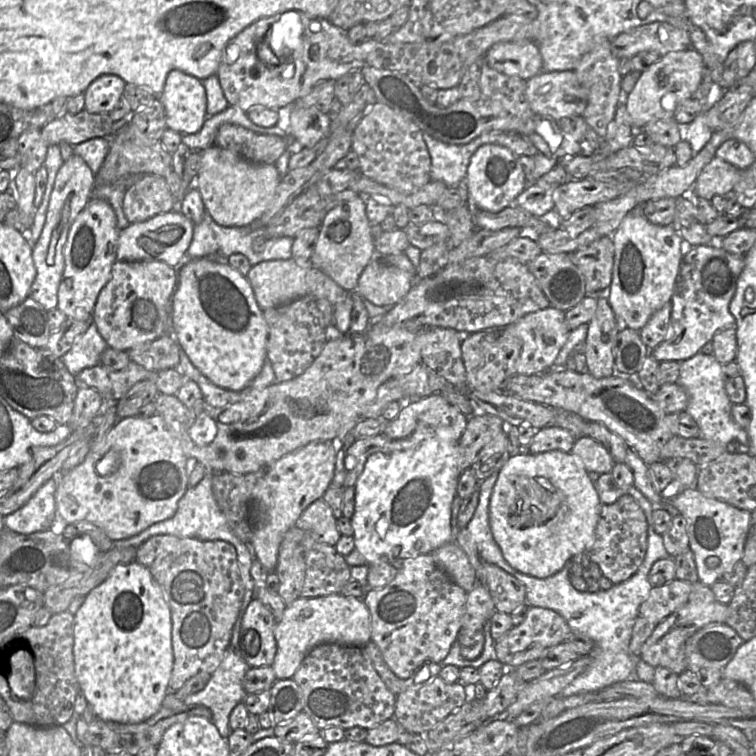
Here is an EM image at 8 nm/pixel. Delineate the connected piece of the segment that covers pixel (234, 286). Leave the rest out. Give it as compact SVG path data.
M201 257L185 259L177 268L177 285L171 299L171 334L175 338L181 350L183 350L192 364L198 368L211 382L219 387L241 391L245 389L261 372L266 360L266 348L268 340L268 327L263 316L263 309L256 301L253 289L246 276L232 268L226 261L214 257Z

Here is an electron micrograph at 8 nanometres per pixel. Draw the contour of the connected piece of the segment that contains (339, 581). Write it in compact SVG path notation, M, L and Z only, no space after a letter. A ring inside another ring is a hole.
M306 533L302 539L302 553L306 564L301 597L314 598L340 594L351 580L350 568L335 546L317 541Z

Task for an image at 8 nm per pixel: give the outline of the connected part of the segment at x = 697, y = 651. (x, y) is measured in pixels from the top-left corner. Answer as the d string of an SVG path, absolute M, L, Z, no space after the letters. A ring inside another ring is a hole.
M712 623L704 626L690 636L686 642L686 658L688 669L694 672L704 667L723 669L734 657L744 640L725 623Z

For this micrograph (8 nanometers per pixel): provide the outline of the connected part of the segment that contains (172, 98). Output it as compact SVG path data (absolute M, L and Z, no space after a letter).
M171 70L159 98L162 102L167 128L181 134L201 130L206 118L207 96L200 79L181 70Z

